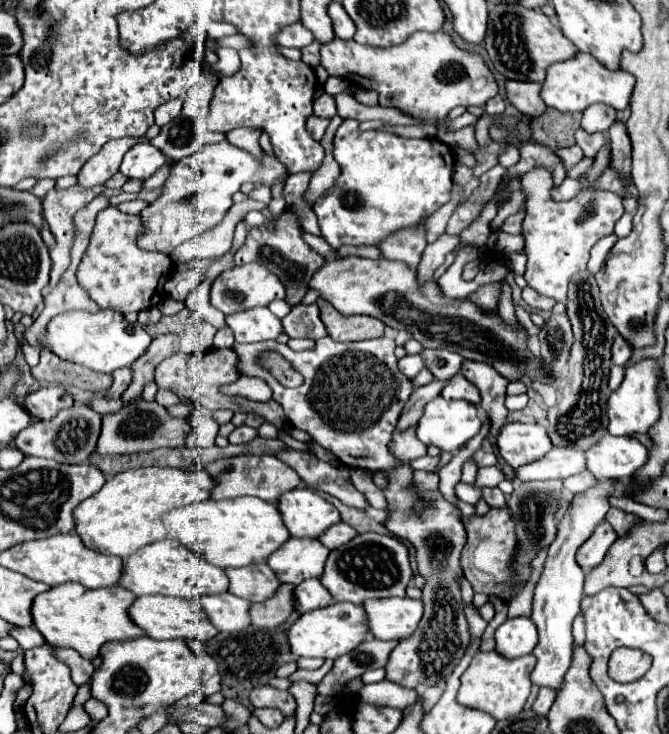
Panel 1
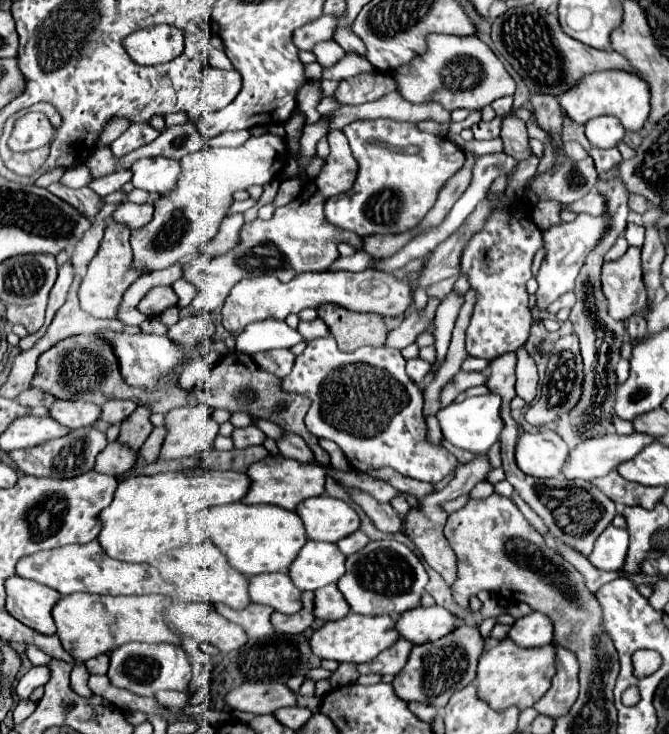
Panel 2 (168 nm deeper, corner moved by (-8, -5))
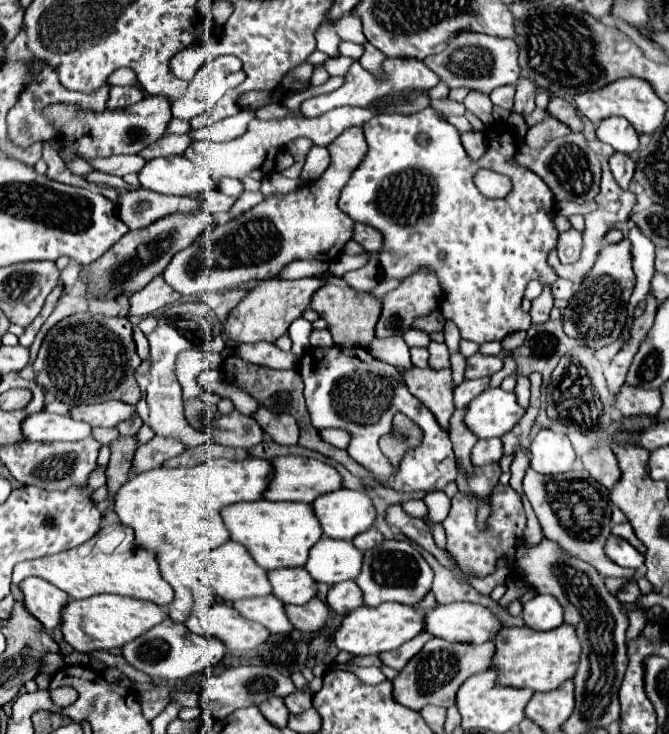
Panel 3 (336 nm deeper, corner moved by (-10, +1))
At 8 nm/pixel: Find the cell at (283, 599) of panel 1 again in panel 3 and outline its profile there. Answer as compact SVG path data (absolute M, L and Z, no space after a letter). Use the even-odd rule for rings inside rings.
M313 597L305 605L285 605L285 613L291 621L291 625L299 631L317 631L323 627L327 619L327 605L319 599Z

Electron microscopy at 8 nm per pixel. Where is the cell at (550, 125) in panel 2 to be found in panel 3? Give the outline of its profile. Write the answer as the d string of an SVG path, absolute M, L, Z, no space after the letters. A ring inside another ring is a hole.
M551 97L551 101L549 101L545 111L547 111L549 117L555 117L555 119L563 121L571 131L581 131L583 129L583 123L577 117L575 107L569 101L565 101L563 97Z

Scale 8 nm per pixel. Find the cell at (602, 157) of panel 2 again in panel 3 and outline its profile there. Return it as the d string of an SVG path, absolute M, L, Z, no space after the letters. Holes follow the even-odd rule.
M613 153L609 157L609 167L611 167L611 173L615 175L617 183L623 189L627 189L631 177L633 177L633 171L635 171L635 163L631 161L631 157L625 153Z

